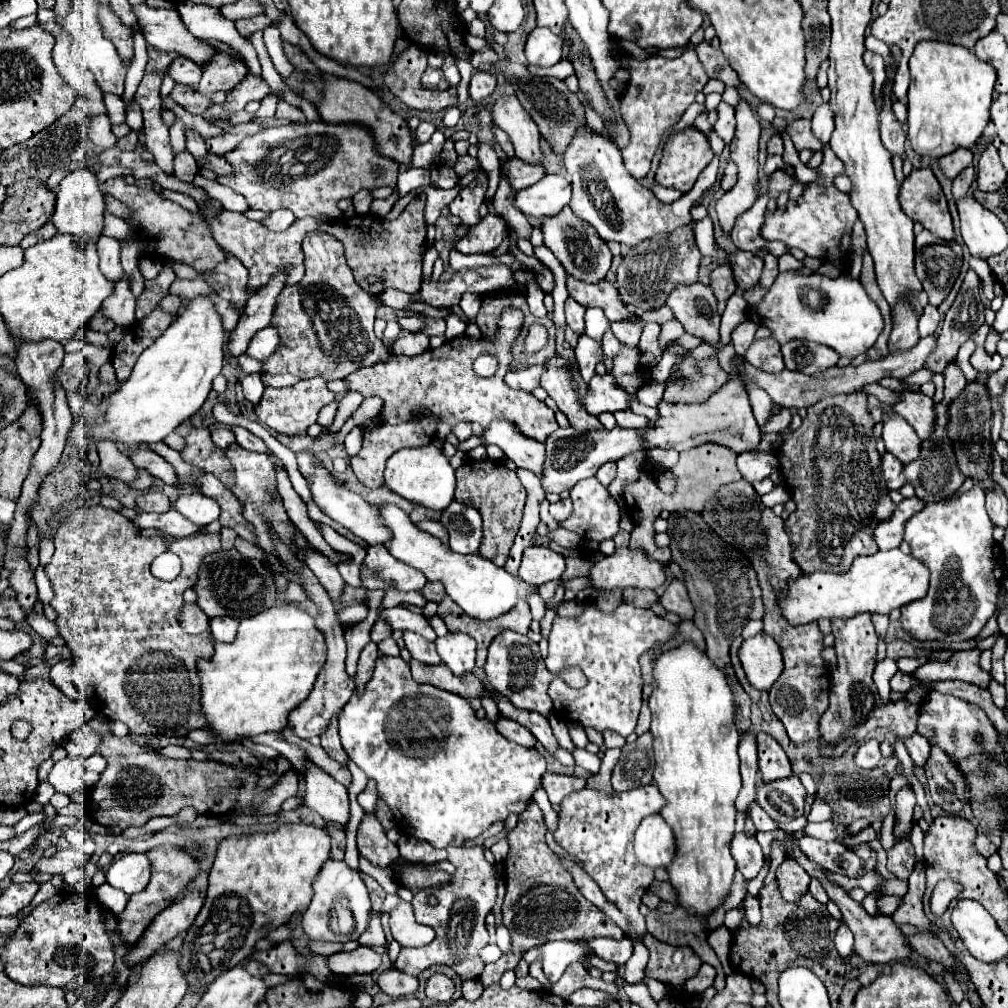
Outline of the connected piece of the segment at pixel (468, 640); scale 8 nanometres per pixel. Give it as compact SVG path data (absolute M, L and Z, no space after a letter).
M449 632L447 636L437 638L435 644L443 664L447 664L453 674L461 676L475 668L475 640L471 636Z

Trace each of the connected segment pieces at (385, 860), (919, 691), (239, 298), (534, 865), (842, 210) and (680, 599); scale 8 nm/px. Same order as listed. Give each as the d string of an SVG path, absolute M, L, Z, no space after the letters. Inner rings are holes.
M365 814L363 822L359 824L357 846L359 846L359 854L363 858L367 858L377 868L387 868L393 860L399 858L397 844L387 840L385 830L379 824L379 820L375 816L369 816L369 814Z
M977 648L953 650L949 662L934 660L919 666L913 672L913 678L919 684L907 692L905 700L911 704L921 704L923 696L929 692L927 684L937 682L937 680L963 680L963 682L971 682L979 688L989 688L989 682L993 678L991 678L991 672L987 672L979 666L979 656L981 656L981 650L977 650Z
M229 254L229 260L225 264L217 264L213 268L213 272L225 272L231 278L229 288L221 288L219 294L221 294L221 298L233 302L239 312L243 312L245 304L249 300L249 272L247 272L247 268L235 256Z
M531 800L529 808L519 814L517 826L509 832L509 854L503 860L505 876L505 900L503 900L503 924L511 932L511 952L501 958L501 964L485 966L481 984L489 986L499 982L505 970L519 964L521 954L529 948L541 946L551 940L593 940L597 936L609 936L623 940L623 930L607 918L597 906L593 906L575 886L571 872L563 866L561 858L545 842L543 812Z
M829 146L823 148L823 164L817 168L819 180L809 184L809 188L799 196L797 204L795 200L787 202L787 208L775 210L773 214L765 214L765 224L761 228L761 236L765 240L779 240L791 248L803 250L811 258L827 260L831 264L843 266L847 262L847 252L841 246L841 238L845 234L851 234L851 228L857 220L857 210L853 208L849 194L839 192L835 188L835 176L845 174L845 164L833 154Z
M673 578L665 592L659 596L659 602L665 610L675 612L681 618L693 618L693 604L687 596L687 590L679 578Z

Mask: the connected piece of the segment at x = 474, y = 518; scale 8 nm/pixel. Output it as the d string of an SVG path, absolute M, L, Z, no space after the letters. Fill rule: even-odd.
M453 500L447 510L443 510L439 522L449 532L453 552L477 554L481 542L481 516L475 508Z

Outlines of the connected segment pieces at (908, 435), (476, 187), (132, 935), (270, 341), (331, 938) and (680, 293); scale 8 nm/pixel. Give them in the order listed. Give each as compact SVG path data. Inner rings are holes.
M893 412L883 414L883 442L885 448L893 456L897 456L903 464L915 460L921 448L921 440L915 434L915 430L909 426L909 422Z
M481 172L471 184L467 184L459 196L449 204L449 210L461 218L461 224L465 224L467 228L473 228L481 216L479 216L479 208L485 200L485 192L487 192L487 176L485 172Z
M157 846L157 848L149 850L147 856L149 856L151 868L153 868L151 880L149 880L149 884L147 884L147 888L145 888L143 892L137 892L137 894L133 894L133 896L129 898L127 908L121 912L119 930L121 930L123 940L129 942L129 944L135 944L135 942L143 936L143 932L145 932L145 928L151 924L151 920L153 920L163 908L167 908L167 904L171 904L171 900L177 898L177 896L183 892L183 888L193 880L193 876L199 872L199 868L195 866L193 856L187 854L187 852L183 852L183 850L177 848L177 846Z
M269 324L265 330L253 336L253 340L247 346L247 356L255 360L267 360L279 346L279 328L275 324Z
M327 860L325 862L325 868L321 870L319 878L313 882L313 900L309 904L309 908L305 910L303 914L303 928L305 928L305 934L311 938L311 940L323 940L323 942L347 942L347 940L357 940L369 926L369 912L371 912L371 902L369 902L369 894L367 894L367 888L359 876L357 870L351 870L343 860ZM339 900L347 900L349 904L349 910L353 912L353 918L355 918L355 930L347 936L343 934L335 934L331 932L329 928L329 918L331 918L331 910L333 910L333 904L339 902Z
M677 284L665 304L689 334L703 338L707 344L717 344L721 316L715 312L717 300L709 284Z

